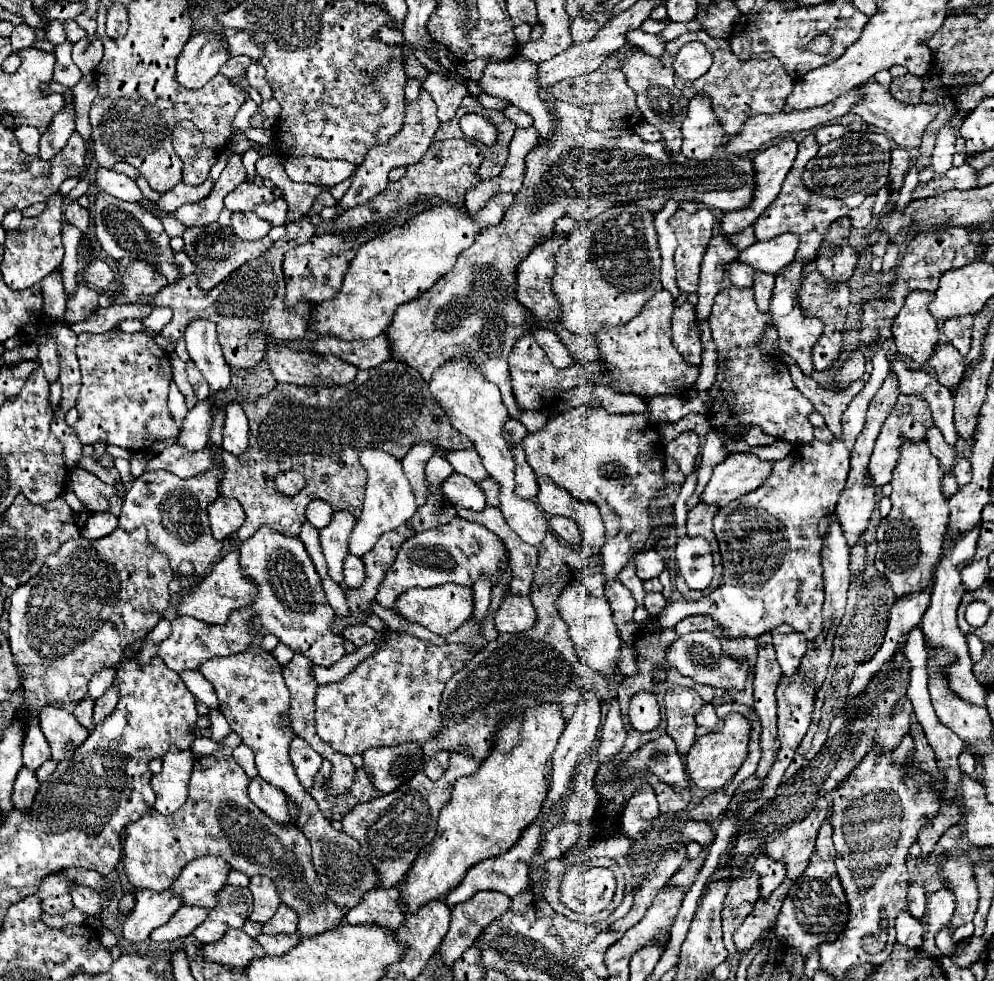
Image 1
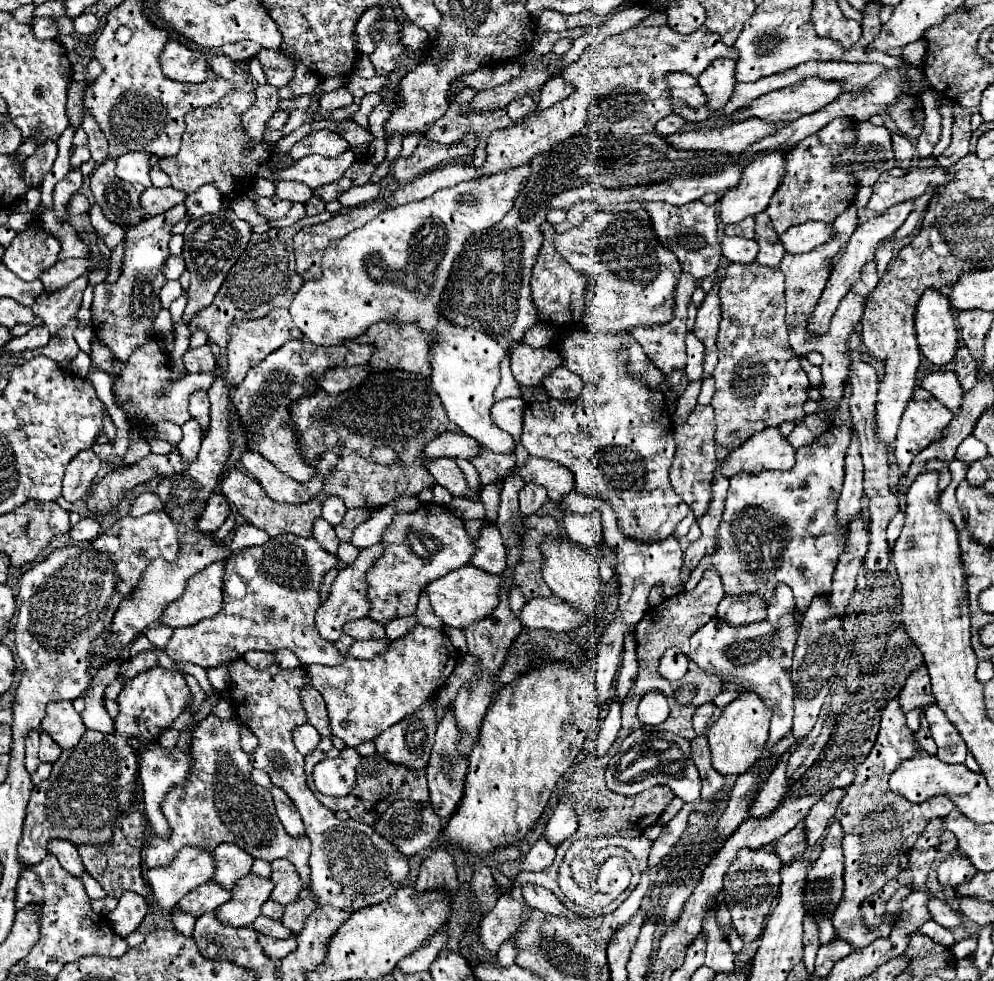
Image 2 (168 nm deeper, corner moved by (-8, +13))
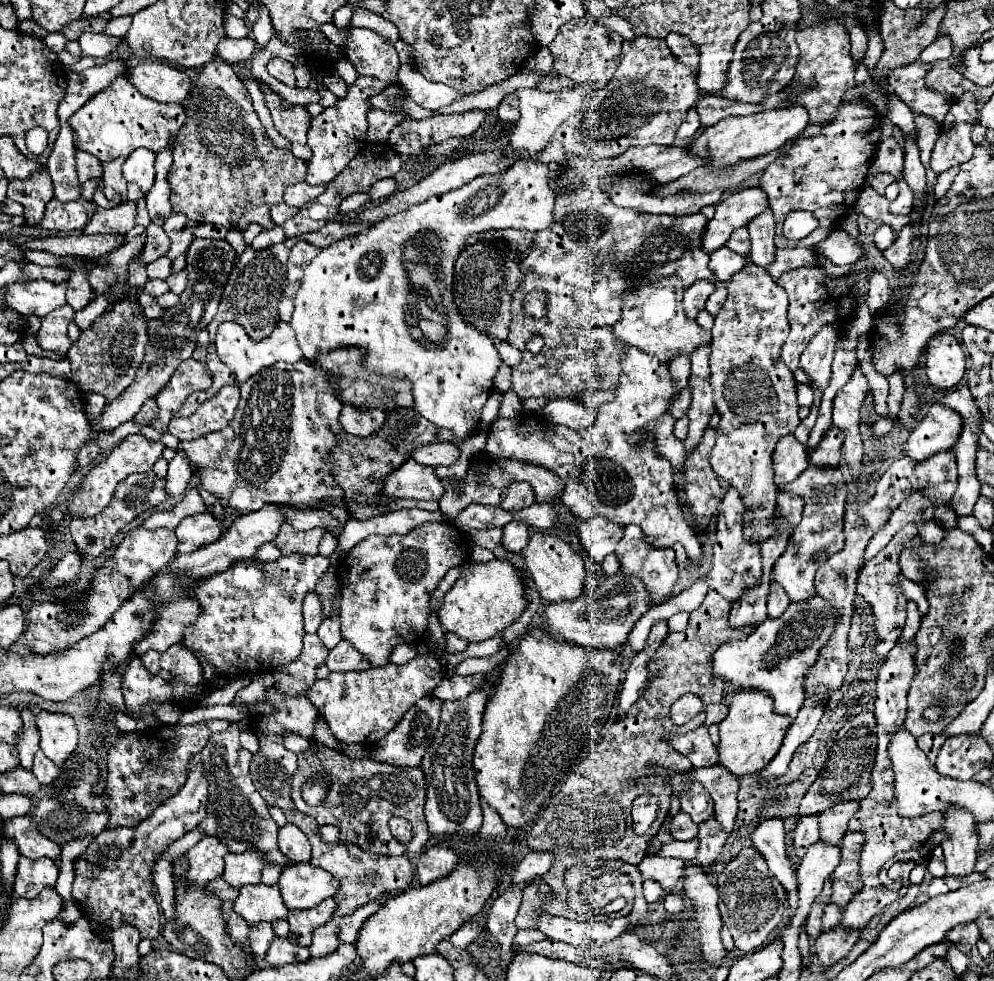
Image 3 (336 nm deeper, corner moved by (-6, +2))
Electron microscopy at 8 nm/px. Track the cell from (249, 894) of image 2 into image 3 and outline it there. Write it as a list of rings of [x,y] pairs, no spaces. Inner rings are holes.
[[[242,886],[240,896],[234,902],[234,912],[248,924],[272,922],[276,918],[286,918],[288,910],[280,898],[278,886]]]

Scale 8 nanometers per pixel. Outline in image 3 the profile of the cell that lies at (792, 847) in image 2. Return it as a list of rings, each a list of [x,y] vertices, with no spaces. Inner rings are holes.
[[[802,816],[794,830],[794,854],[802,858],[810,844],[818,842],[818,818],[816,816]]]

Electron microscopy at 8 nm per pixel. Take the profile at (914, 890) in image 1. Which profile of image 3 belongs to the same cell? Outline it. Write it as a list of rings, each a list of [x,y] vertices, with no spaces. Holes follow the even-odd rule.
[[[970,922],[970,924],[958,924],[954,926],[948,934],[946,934],[946,940],[950,940],[952,944],[976,944],[978,942],[978,926],[976,922]]]

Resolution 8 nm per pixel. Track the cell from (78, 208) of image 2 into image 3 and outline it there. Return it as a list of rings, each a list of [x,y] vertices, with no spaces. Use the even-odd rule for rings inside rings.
[[[52,198],[46,206],[46,216],[40,222],[40,226],[58,232],[72,232],[72,230],[82,230],[86,222],[88,222],[88,214],[82,202],[76,200],[76,202],[58,204],[58,200]]]

